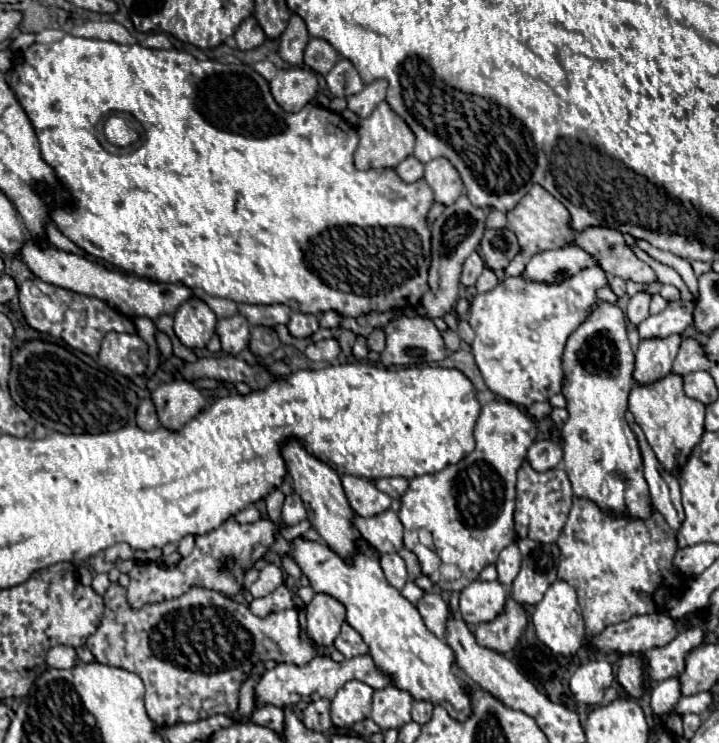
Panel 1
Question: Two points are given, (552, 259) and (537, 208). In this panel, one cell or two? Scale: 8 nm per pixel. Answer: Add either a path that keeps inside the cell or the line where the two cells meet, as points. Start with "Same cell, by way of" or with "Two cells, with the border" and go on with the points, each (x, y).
Two cells, with the border (522, 275), (526, 265), (534, 255), (537, 255), (539, 252), (556, 250), (570, 245)

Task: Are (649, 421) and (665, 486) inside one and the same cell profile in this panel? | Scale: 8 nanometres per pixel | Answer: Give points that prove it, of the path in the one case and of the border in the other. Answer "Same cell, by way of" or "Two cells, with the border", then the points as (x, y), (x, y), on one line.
Two cells, with the border (636, 423), (645, 433), (647, 442), (651, 445), (661, 466), (669, 474), (678, 477)

